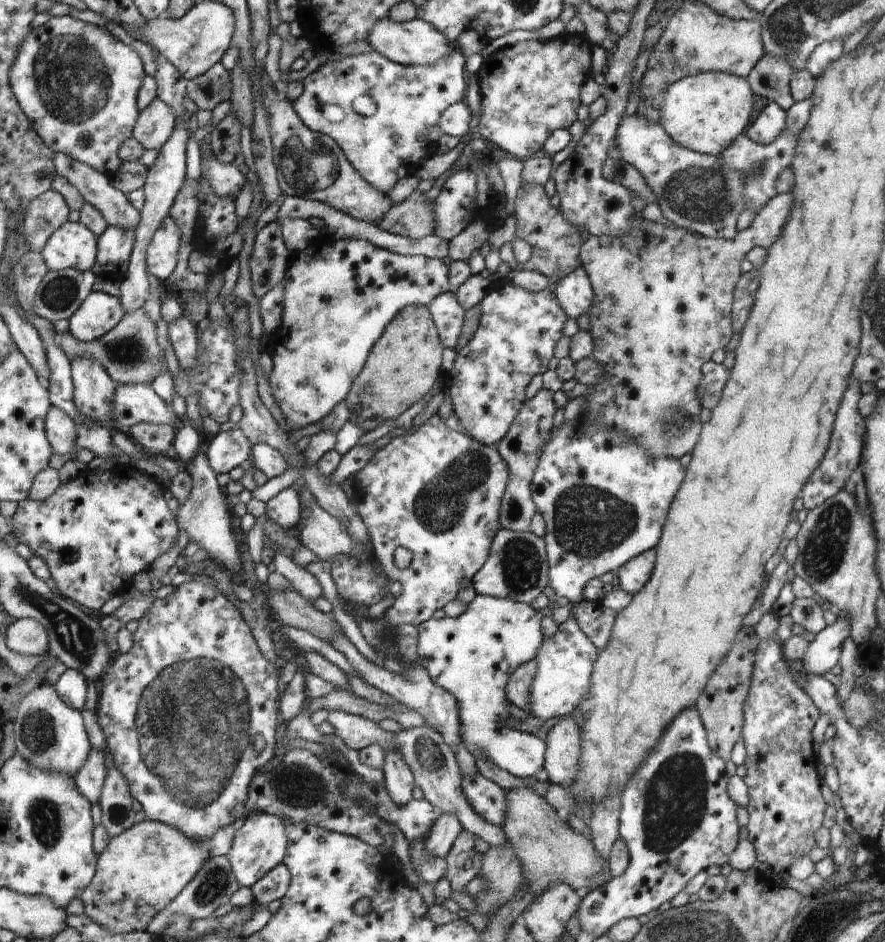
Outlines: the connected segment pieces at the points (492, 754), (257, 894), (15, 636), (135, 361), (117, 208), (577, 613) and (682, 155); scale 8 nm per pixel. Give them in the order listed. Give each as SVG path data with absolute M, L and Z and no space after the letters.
M477 594L475 598L467 604L467 609L464 614L461 614L458 618L454 617L444 617L441 619L428 619L425 623L422 623L418 627L418 640L417 648L420 652L417 656L419 664L428 671L429 677L444 690L450 691L456 699L458 708L459 708L459 721L461 726L460 740L464 743L466 750L469 750L470 754L473 757L483 757L488 760L489 763L495 767L501 768L510 774L513 774L515 777L535 777L536 774L542 770L544 766L545 756L546 756L546 743L538 737L538 735L532 733L525 733L511 727L511 718L512 715L506 709L507 692L505 686L507 685L510 675L524 663L534 662L534 658L537 656L539 651L539 646L542 644L542 641L545 639L542 634L541 629L541 620L543 616L539 611L534 609L531 605L526 603L519 603L515 600L510 600L510 598L494 598L488 595Z
M284 862L277 864L264 878L253 884L251 891L253 892L254 901L267 906L274 900L280 900L288 894L290 882L289 868Z
M22 617L6 628L5 644L22 656L43 656L49 650L49 635L43 624Z
M143 307L133 310L124 316L120 323L100 339L93 341L79 341L69 332L53 332L56 346L65 352L66 358L72 362L74 359L93 357L108 370L117 385L150 385L159 372L167 366L164 353L156 341L155 322L144 312Z
M55 153L53 163L56 165L57 174L66 177L68 182L78 189L87 203L92 204L102 212L108 227L124 227L129 231L135 230L141 219L141 211L132 206L125 194L114 189L109 183L109 176L64 153Z
M586 599L577 603L573 613L578 626L598 651L608 644L617 614L615 610L606 608L602 602Z
M636 114L619 122L614 142L622 152L622 159L644 177L656 195L662 214L672 224L715 239L732 239L737 233L736 221L746 207L743 172L724 167L719 156L676 144L662 125L652 125L645 117Z

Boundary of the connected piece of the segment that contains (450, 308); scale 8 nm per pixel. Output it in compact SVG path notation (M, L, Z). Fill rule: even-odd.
M452 292L437 296L428 305L430 312L433 312L434 322L438 328L442 328L442 340L448 348L454 349L460 329L464 320L465 309L458 302L457 297Z

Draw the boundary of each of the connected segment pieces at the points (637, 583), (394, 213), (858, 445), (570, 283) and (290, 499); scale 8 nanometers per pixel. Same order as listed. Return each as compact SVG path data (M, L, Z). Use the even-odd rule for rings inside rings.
M655 549L647 550L625 562L618 570L618 584L626 592L635 595L650 580L654 570Z
M415 190L408 198L393 204L379 220L382 230L411 239L424 239L436 232L436 213L433 202L426 202L425 195Z
M852 380L852 384L848 385L848 390L846 390L846 394L844 394L840 403L840 410L836 413L833 422L833 429L824 458L802 487L800 497L803 500L803 508L808 511L844 489L846 480L850 478L854 469L861 464L865 437L865 418L857 407L863 395L860 390L861 384L859 381Z
M581 264L557 283L554 294L568 318L577 319L592 306L595 292Z
M292 488L284 489L267 502L265 517L277 522L282 528L299 526L300 515L300 499Z

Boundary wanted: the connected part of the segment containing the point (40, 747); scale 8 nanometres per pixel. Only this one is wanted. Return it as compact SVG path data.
M42 682L25 696L20 704L14 732L17 736L18 752L23 759L44 770L58 771L74 777L85 766L89 758L92 741L84 730L82 715L78 709L67 705L58 696L55 685Z

